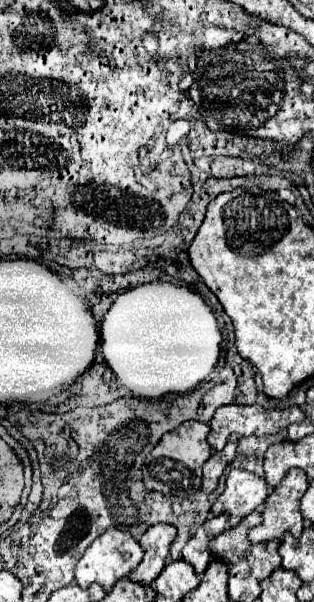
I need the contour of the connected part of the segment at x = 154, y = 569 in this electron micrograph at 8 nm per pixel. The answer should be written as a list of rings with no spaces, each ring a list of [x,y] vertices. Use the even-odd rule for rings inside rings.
[[[153,524],[145,530],[141,536],[139,544],[143,548],[143,560],[141,564],[129,574],[131,580],[151,584],[159,572],[163,570],[167,556],[169,556],[169,546],[175,540],[177,528],[173,524]]]

